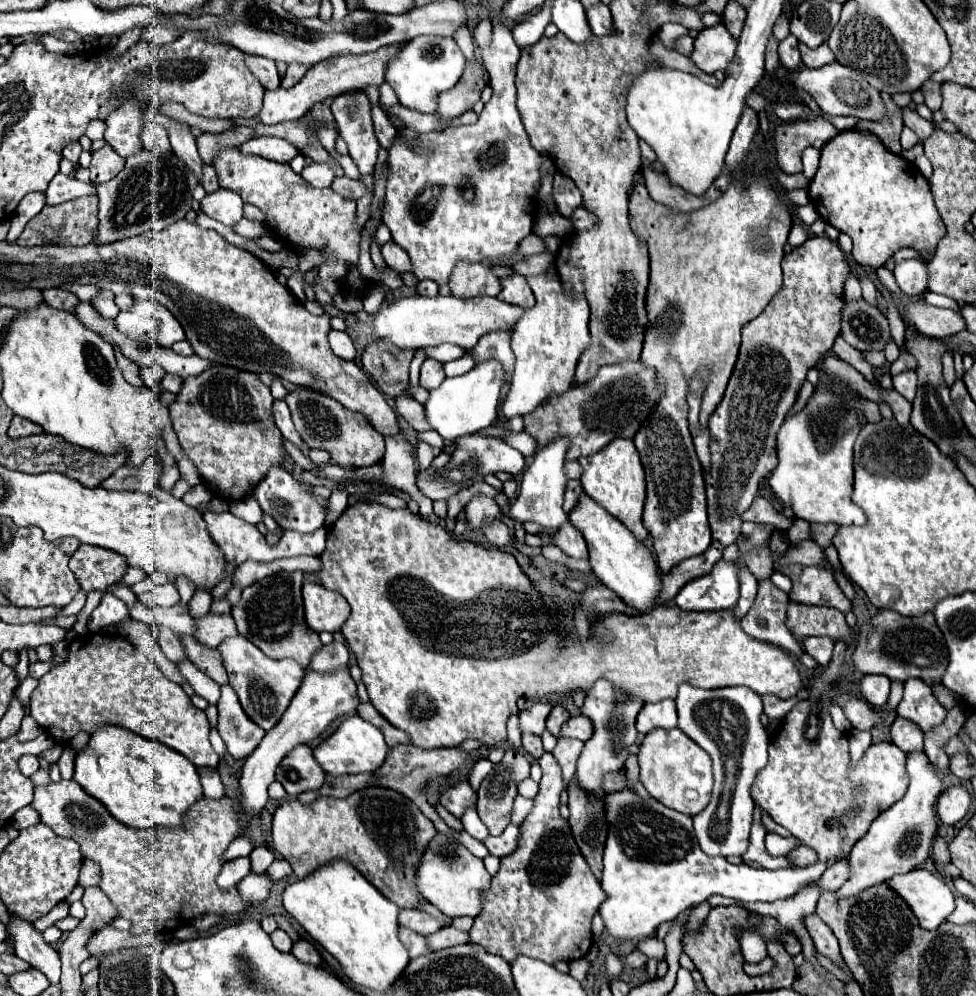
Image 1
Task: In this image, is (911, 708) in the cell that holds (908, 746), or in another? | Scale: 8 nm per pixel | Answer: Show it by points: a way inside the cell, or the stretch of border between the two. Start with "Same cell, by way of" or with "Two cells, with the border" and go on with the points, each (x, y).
Two cells, with the border (895, 715), (899, 715), (900, 717), (912, 720), (913, 722), (915, 722), (915, 724), (919, 725), (919, 728), (921, 728), (921, 730), (924, 733)

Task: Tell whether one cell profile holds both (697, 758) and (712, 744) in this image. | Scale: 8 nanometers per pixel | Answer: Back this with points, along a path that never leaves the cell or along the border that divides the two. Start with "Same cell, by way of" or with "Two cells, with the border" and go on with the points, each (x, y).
Two cells, with the border (678, 727), (695, 744), (703, 748), (712, 760), (714, 786), (711, 801), (700, 814), (692, 817)

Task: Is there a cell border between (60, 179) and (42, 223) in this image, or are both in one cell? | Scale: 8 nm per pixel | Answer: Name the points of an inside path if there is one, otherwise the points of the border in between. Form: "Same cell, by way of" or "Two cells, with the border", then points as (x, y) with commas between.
Two cells, with the border (46, 205), (59, 205), (63, 202), (78, 197), (98, 195)

